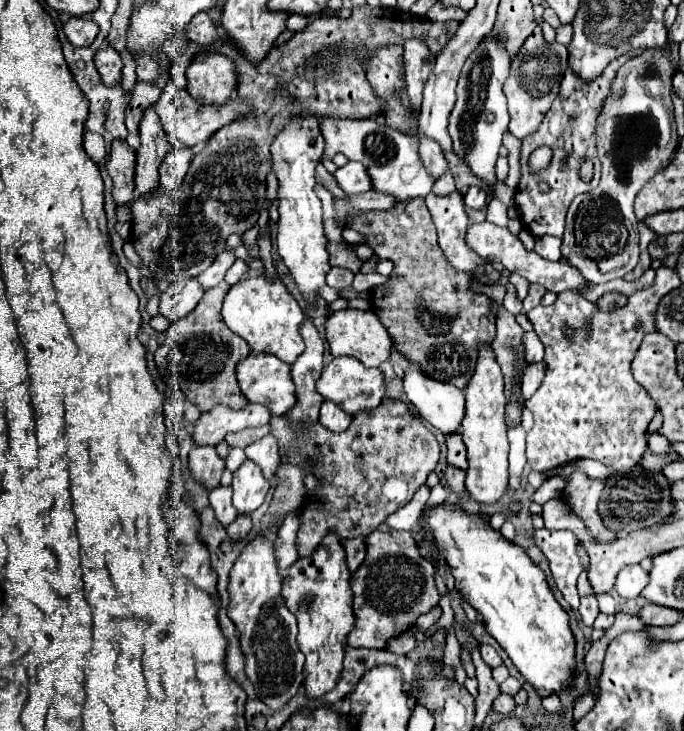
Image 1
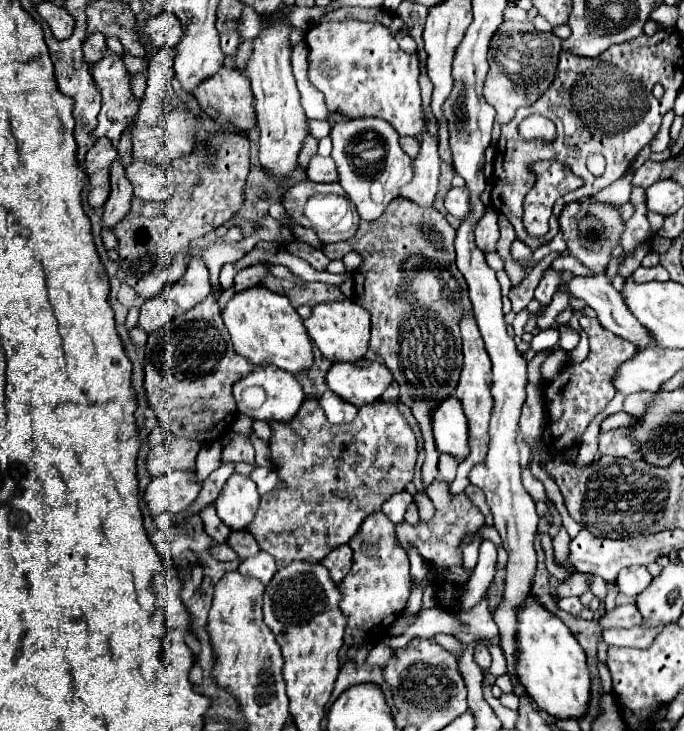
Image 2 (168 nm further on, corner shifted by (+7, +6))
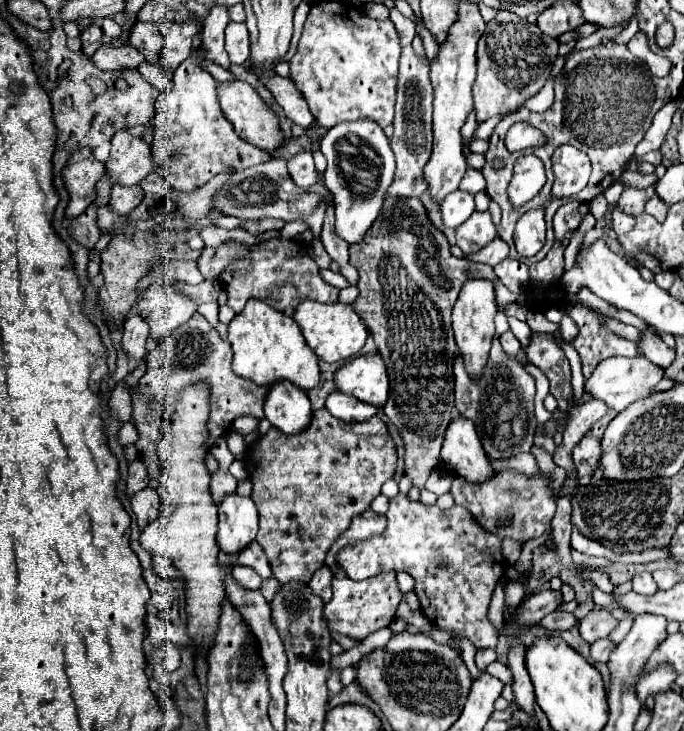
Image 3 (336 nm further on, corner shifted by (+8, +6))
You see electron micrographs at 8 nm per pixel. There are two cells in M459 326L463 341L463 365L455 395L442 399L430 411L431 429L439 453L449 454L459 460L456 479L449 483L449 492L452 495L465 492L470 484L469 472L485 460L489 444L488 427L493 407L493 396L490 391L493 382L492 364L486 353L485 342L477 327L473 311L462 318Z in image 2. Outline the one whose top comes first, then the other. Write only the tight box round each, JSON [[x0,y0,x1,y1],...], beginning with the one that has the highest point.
[[449,311,493,495],[430,395,468,461]]

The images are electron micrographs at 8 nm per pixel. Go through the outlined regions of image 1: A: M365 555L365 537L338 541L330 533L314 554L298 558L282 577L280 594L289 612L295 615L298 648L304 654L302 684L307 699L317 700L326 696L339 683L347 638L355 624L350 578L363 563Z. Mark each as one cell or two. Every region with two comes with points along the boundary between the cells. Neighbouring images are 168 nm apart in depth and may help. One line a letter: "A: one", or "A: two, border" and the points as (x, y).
A: two, border (341, 541), (346, 567), (352, 572)

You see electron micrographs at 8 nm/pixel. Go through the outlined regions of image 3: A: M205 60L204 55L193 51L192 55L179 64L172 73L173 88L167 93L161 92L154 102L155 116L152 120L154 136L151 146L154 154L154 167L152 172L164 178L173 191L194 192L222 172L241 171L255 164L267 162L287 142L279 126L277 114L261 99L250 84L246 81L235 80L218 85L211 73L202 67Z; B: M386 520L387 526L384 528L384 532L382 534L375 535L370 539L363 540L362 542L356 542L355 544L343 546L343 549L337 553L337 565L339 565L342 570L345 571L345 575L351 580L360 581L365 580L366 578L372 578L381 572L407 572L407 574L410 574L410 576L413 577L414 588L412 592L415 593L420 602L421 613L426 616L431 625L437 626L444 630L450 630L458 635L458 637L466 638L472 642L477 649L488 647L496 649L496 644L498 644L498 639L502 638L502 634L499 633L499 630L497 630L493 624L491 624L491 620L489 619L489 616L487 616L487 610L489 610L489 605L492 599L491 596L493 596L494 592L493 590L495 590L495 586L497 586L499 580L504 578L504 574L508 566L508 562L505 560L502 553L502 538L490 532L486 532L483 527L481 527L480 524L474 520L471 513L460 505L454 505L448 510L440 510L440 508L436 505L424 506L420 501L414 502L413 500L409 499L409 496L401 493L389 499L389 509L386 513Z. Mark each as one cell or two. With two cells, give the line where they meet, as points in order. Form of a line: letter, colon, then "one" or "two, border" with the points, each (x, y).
A: two, border (218, 85), (218, 103), (232, 128), (243, 139), (272, 155)
B: one

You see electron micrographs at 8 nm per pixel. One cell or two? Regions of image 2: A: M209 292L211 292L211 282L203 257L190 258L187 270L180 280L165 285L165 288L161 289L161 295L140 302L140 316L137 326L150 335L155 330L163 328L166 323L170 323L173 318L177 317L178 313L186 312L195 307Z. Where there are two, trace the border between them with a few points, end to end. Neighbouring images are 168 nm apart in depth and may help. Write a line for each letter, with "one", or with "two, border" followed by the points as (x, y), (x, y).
A: two, border (160, 296), (171, 301), (177, 307), (178, 312)

